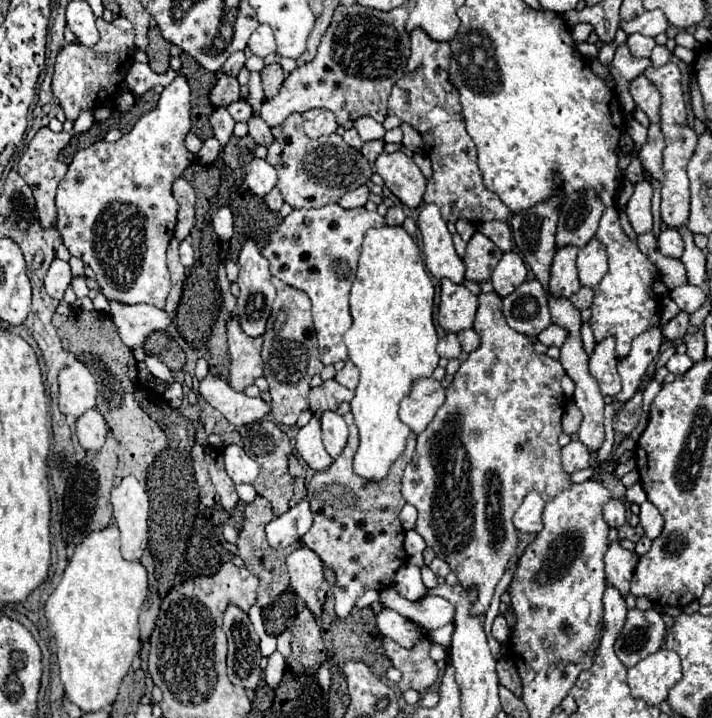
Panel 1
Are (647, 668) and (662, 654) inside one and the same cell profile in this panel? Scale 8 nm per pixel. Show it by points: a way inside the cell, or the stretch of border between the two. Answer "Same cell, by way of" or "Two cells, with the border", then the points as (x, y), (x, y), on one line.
Same cell, by way of (654, 661)

